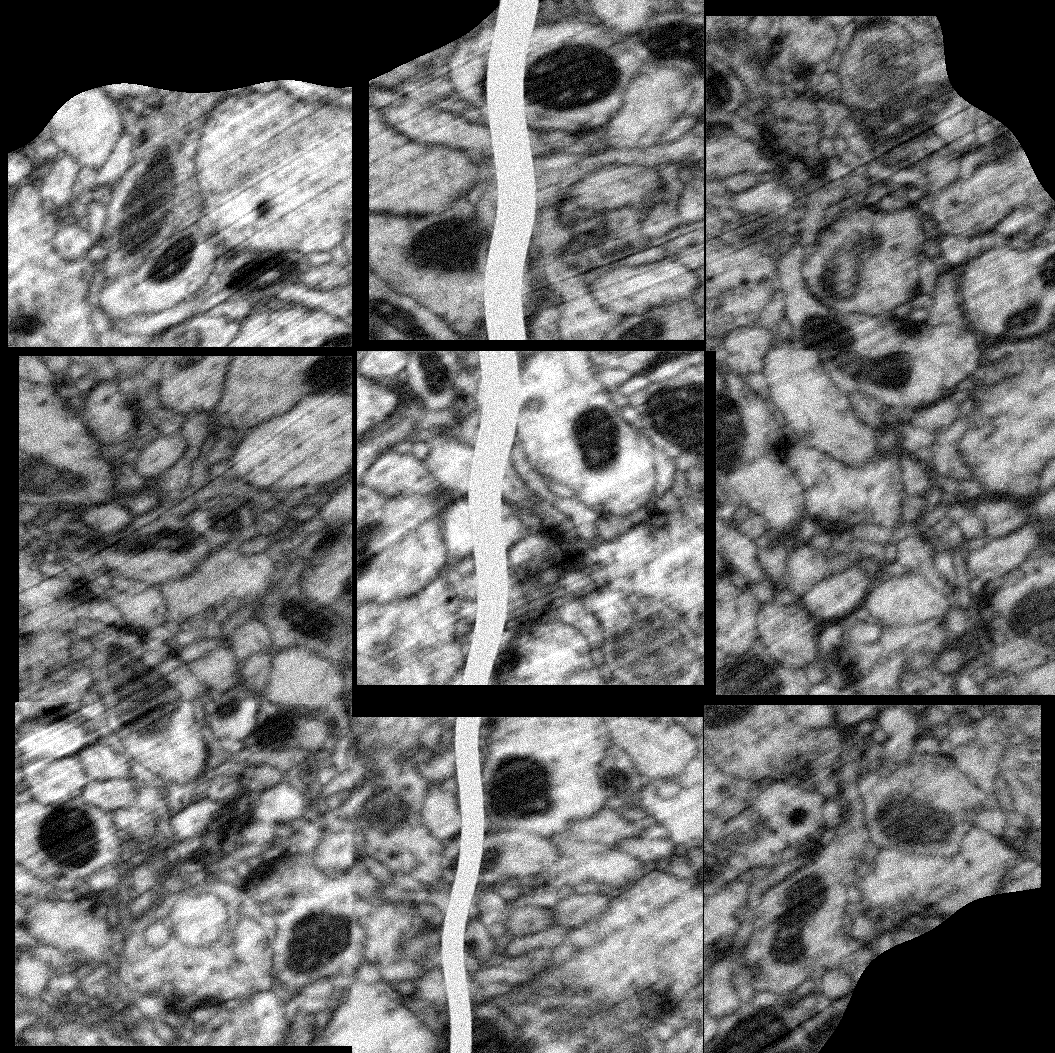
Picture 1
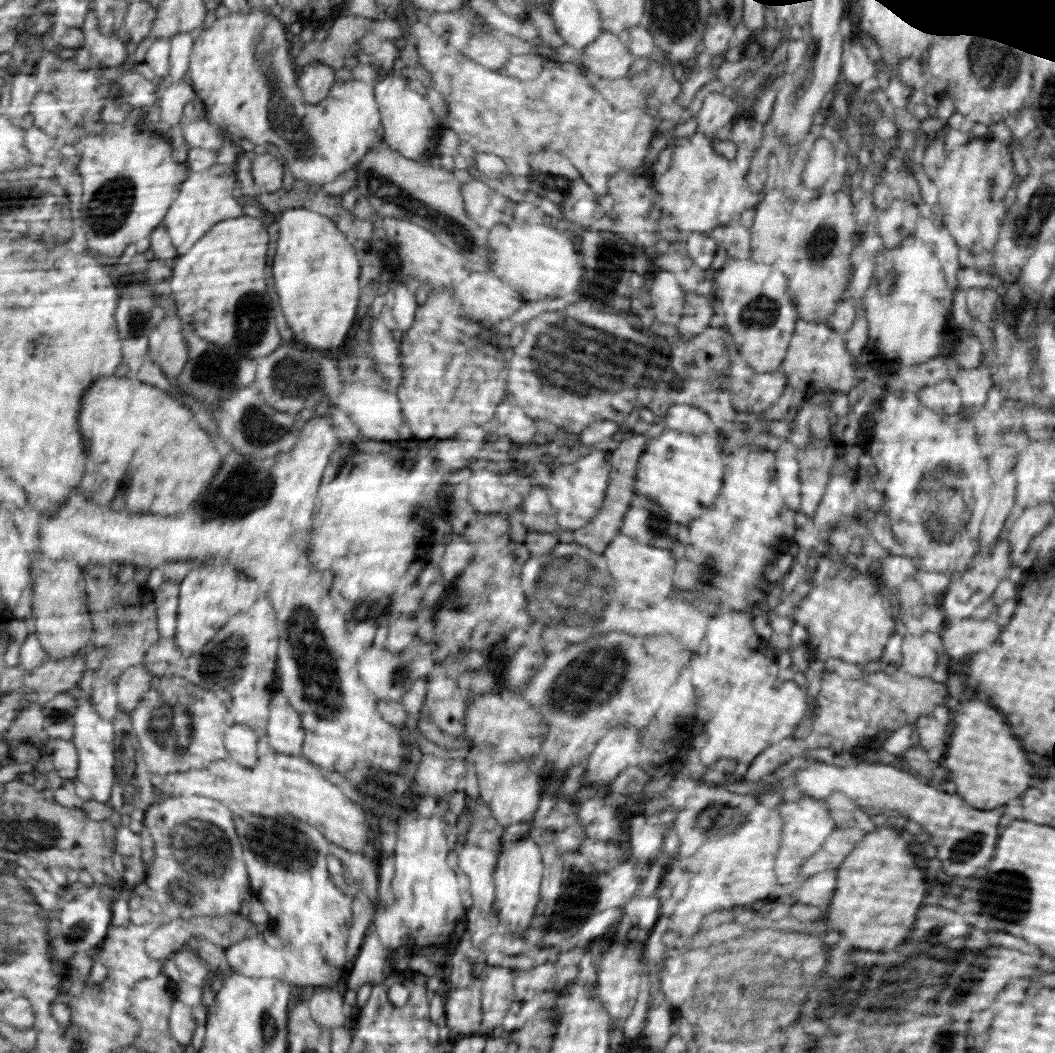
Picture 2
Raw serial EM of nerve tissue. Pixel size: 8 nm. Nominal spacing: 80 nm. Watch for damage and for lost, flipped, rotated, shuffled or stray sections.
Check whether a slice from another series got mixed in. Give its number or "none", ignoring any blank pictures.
none

